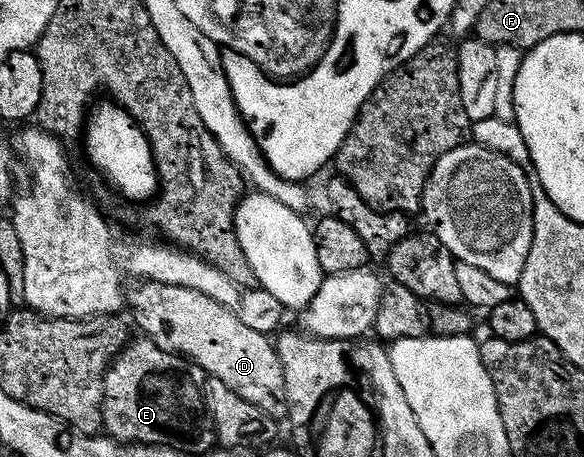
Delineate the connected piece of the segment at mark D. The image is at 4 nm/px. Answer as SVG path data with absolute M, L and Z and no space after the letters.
M145 280L134 284L124 294L124 302L134 313L134 322L141 333L150 338L160 348L173 354L180 354L190 362L195 362L201 368L203 375L224 380L236 396L244 396L248 404L256 404L264 412L268 412L279 420L286 418L286 393L284 392L284 368L278 359L275 343L267 335L248 328L224 304L212 300L212 296L204 296L204 292L196 292L192 288L184 288L164 284L163 282L148 282Z

